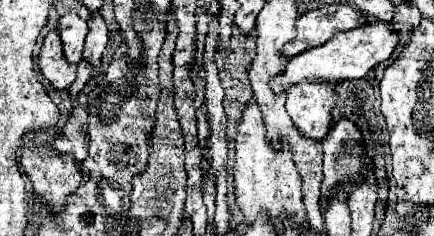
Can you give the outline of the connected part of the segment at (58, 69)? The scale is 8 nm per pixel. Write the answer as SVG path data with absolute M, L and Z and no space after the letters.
M57 30L45 36L45 42L39 52L39 68L43 76L59 90L69 88L77 76L77 64L67 62Z

